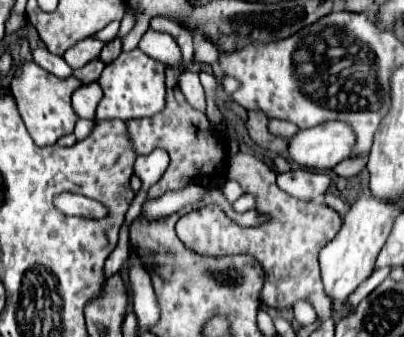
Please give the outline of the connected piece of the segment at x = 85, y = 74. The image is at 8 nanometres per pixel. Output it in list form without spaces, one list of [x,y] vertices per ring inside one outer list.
[[[95,59],[95,61],[89,61],[89,63],[87,63],[85,67],[81,67],[81,69],[75,69],[73,75],[75,75],[77,79],[81,79],[81,83],[91,83],[91,81],[97,81],[97,79],[99,79],[103,67],[105,67],[105,63],[99,61],[99,59]]]

